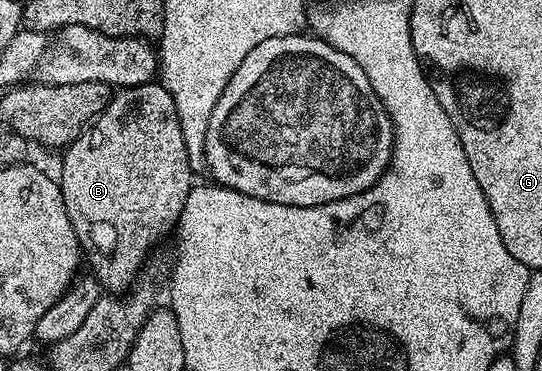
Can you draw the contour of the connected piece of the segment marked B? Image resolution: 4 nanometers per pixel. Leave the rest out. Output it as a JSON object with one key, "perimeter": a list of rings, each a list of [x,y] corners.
{"perimeter":[[[157,80],[118,89],[104,112],[94,118],[71,145],[64,147],[63,154],[65,159],[59,173],[63,204],[67,204],[67,216],[75,228],[87,264],[93,268],[92,275],[100,280],[106,291],[128,291],[146,269],[149,253],[169,233],[169,237],[174,233],[195,185],[187,144],[183,144],[179,112],[175,112],[171,92]]]}

